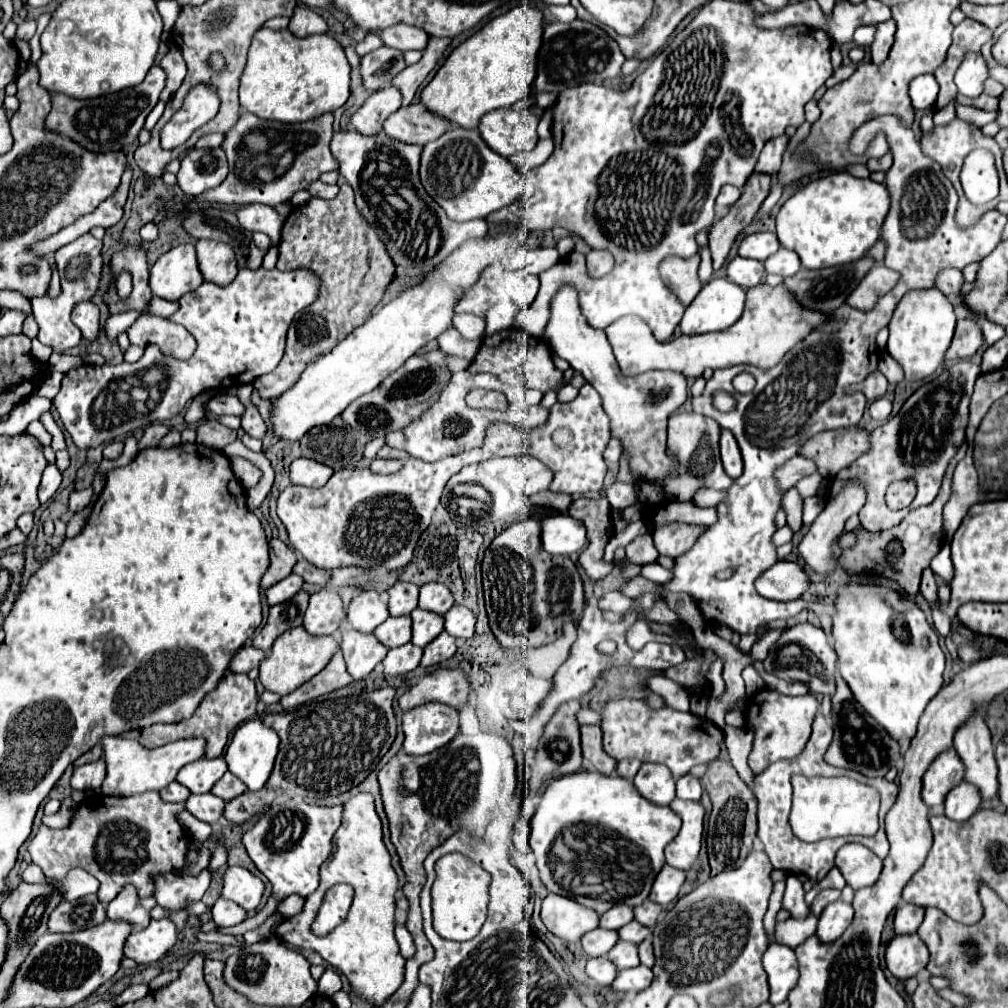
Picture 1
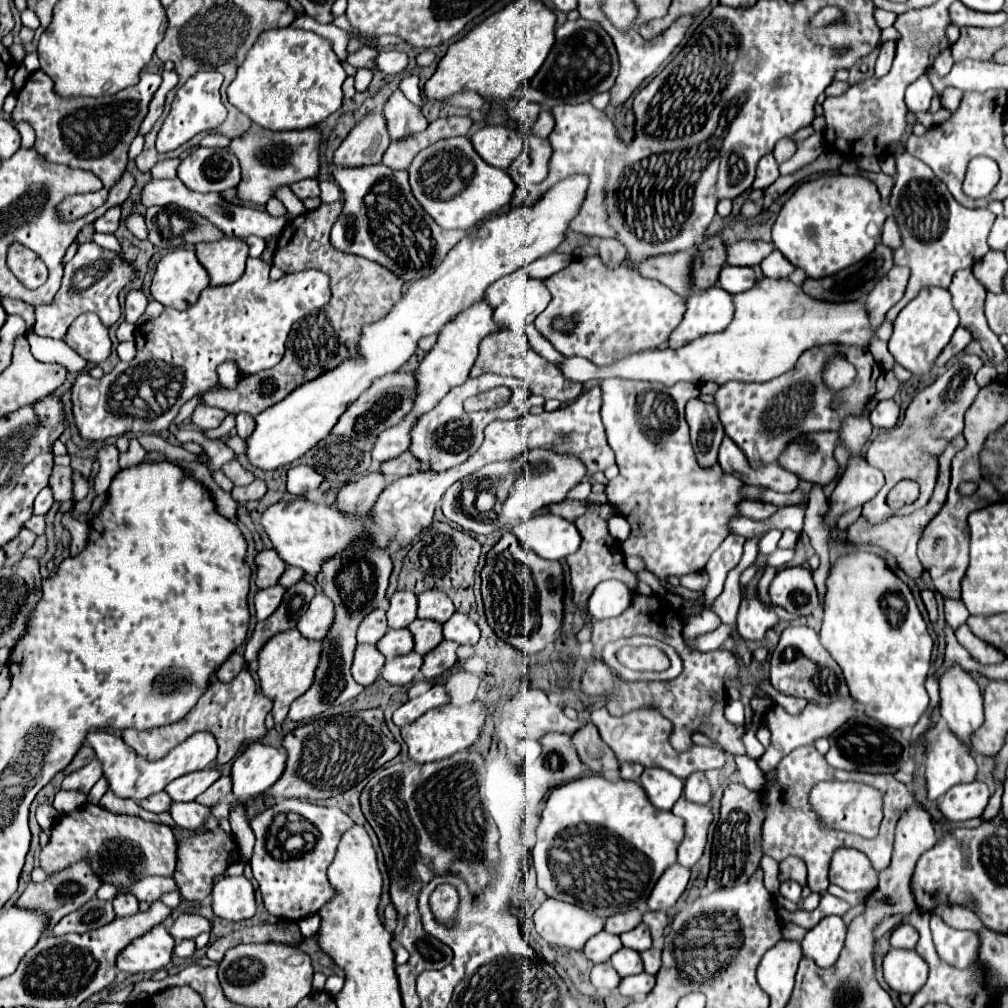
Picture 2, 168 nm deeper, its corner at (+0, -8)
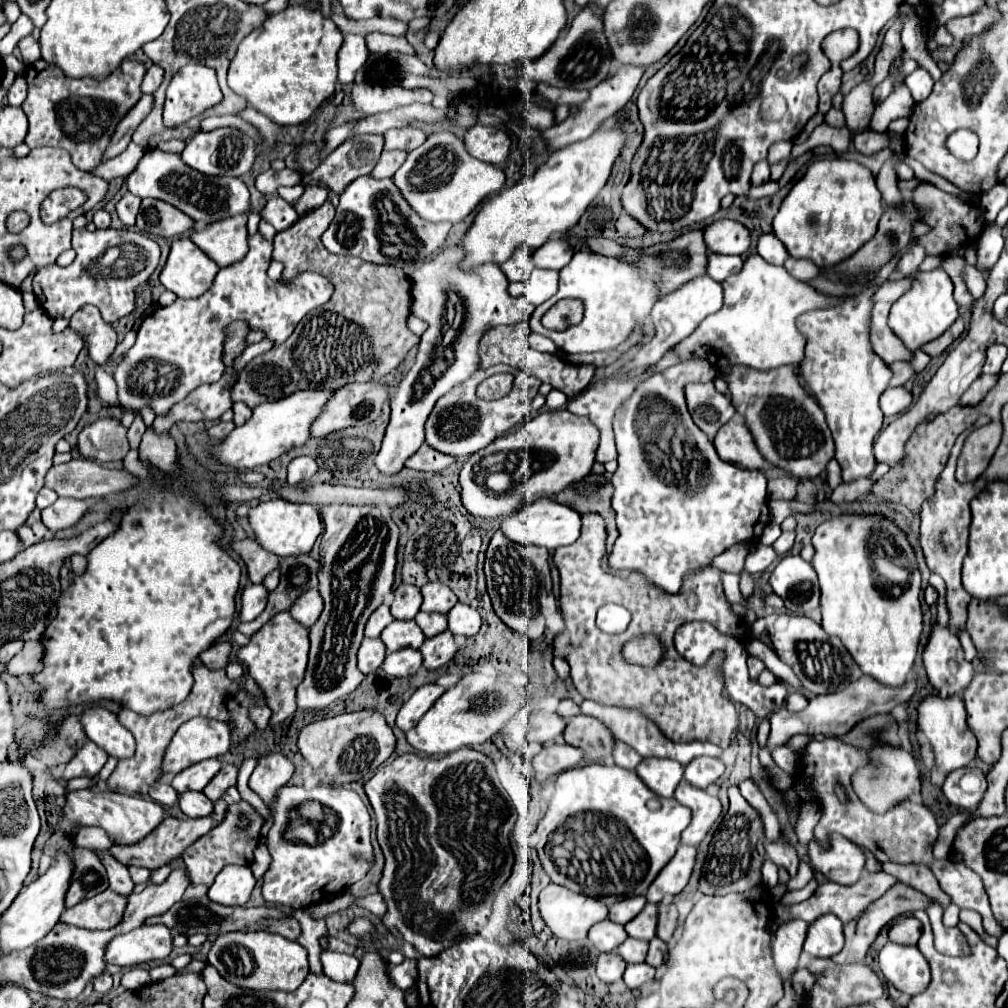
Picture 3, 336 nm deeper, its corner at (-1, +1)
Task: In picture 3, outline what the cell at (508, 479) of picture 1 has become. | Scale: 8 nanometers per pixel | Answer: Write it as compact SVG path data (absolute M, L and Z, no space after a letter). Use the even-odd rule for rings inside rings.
M566 408L560 410L542 410L538 416L528 420L520 430L510 436L514 444L508 448L520 450L520 448L534 448L542 452L542 472L530 474L530 478L524 478L518 482L518 492L522 498L518 498L518 504L532 502L540 496L556 496L560 490L568 488L574 482L580 482L592 472L594 464L594 452L598 446L598 430L586 416L574 416Z

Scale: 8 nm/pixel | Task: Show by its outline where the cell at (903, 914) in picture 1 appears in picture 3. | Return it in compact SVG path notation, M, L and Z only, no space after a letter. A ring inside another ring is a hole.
M914 916L900 918L888 930L888 936L890 936L892 942L896 942L896 944L910 944L910 946L914 946L918 942L920 934L922 934L922 924Z

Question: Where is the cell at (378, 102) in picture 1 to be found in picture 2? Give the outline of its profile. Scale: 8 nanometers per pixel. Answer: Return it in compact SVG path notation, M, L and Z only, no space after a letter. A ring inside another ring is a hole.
M371 111L367 113L359 125L347 135L341 147L333 155L335 167L365 167L377 165L383 159L391 139L387 135L383 113Z

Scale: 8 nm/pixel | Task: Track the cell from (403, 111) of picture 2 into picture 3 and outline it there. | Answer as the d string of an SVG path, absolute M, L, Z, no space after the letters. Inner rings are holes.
M406 126L402 130L388 130L384 134L384 150L414 150L416 146L424 144L428 138L428 134L422 128L412 128Z

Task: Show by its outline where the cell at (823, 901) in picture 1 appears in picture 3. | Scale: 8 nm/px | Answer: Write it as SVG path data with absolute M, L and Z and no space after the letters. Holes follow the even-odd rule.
M876 872L876 874L864 874L856 884L852 886L842 886L842 884L834 884L834 882L826 882L826 884L820 884L818 890L804 902L800 904L782 904L782 902L776 902L774 906L774 914L776 914L776 922L778 926L782 926L784 922L788 920L804 920L804 922L814 922L818 916L822 914L836 914L842 922L850 922L852 918L856 918L870 902L878 900L882 894L886 894L892 886L898 884L898 878L896 876L890 876L890 874L884 874L884 872Z

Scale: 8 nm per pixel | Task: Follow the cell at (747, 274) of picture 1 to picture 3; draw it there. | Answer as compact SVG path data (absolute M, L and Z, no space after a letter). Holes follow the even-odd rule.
M710 254L708 258L708 276L716 282L724 282L730 274L738 274L742 270L744 260L740 256L724 256L724 254Z

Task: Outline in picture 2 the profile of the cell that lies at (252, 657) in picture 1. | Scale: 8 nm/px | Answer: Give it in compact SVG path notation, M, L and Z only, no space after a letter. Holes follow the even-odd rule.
M231 653L229 659L215 671L215 677L219 681L231 681L241 669L243 669L243 657L239 653Z

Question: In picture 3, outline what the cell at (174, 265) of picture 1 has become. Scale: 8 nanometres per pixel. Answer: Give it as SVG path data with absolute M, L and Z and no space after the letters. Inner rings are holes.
M178 238L172 242L160 282L178 298L198 298L212 286L218 270L218 264L190 238Z

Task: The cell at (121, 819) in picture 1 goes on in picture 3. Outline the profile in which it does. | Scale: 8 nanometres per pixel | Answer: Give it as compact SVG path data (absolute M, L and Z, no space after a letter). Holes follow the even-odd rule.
M80 790L68 792L66 804L62 808L62 818L72 822L74 826L100 826L106 830L108 838L118 846L132 846L146 838L162 820L164 808L152 800L122 794L122 792L100 792L100 790Z

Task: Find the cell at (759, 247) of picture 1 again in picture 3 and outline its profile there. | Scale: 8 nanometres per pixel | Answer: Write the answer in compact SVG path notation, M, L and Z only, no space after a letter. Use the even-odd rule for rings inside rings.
M716 220L704 228L706 246L716 254L744 254L750 248L750 232L736 220Z

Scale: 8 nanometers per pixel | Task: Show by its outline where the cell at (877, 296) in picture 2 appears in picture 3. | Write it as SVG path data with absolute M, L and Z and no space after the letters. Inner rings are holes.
M914 246L914 248L910 248L908 252L902 254L902 258L898 260L898 270L900 270L904 276L910 276L910 274L916 272L918 264L920 264L924 258L926 258L926 254L924 254L922 246Z

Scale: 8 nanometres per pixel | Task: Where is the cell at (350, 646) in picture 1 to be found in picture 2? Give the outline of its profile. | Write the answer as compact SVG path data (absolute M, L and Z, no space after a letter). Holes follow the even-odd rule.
M357 641L355 661L353 661L353 667L351 667L353 679L355 679L357 683L361 683L361 685L371 685L371 683L379 677L379 671L383 669L383 663L385 663L385 657L379 653L377 643L359 643L359 641Z

